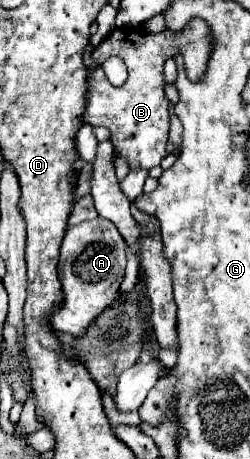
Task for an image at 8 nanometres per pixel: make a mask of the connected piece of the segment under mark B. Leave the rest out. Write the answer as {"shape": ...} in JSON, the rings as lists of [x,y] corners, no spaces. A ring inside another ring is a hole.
{"shape":[[[189,22],[183,32],[161,32],[161,34],[129,34],[123,40],[117,38],[117,30],[113,30],[101,46],[93,52],[93,60],[97,64],[105,62],[111,56],[117,56],[125,62],[129,70],[129,78],[123,86],[111,86],[105,72],[101,68],[89,74],[89,96],[85,122],[91,126],[105,126],[111,132],[111,142],[115,146],[115,154],[129,160],[131,168],[153,168],[159,166],[167,156],[165,144],[169,134],[169,100],[163,92],[163,64],[167,58],[173,58],[175,52],[181,52],[184,58],[185,71],[191,82],[203,80],[207,72],[207,62],[213,52],[213,36],[207,22]]]}

